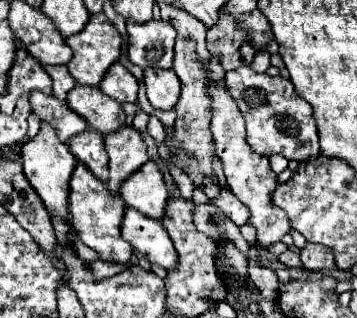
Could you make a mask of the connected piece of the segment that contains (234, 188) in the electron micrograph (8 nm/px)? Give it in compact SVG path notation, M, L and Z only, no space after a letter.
M212 57L212 61L208 61L208 97L212 97L210 129L212 129L212 137L214 137L214 145L216 145L216 155L220 157L220 161L224 165L224 173L226 173L230 191L250 209L250 213L252 213L250 223L258 231L258 241L262 243L262 257L266 257L266 247L270 243L280 241L282 235L286 235L290 231L290 223L288 223L288 215L284 213L284 209L280 209L272 203L272 193L278 183L276 183L276 173L270 169L268 157L260 157L258 153L252 153L252 149L248 149L244 117L224 85L224 73L226 73L226 69L220 65L218 57Z

